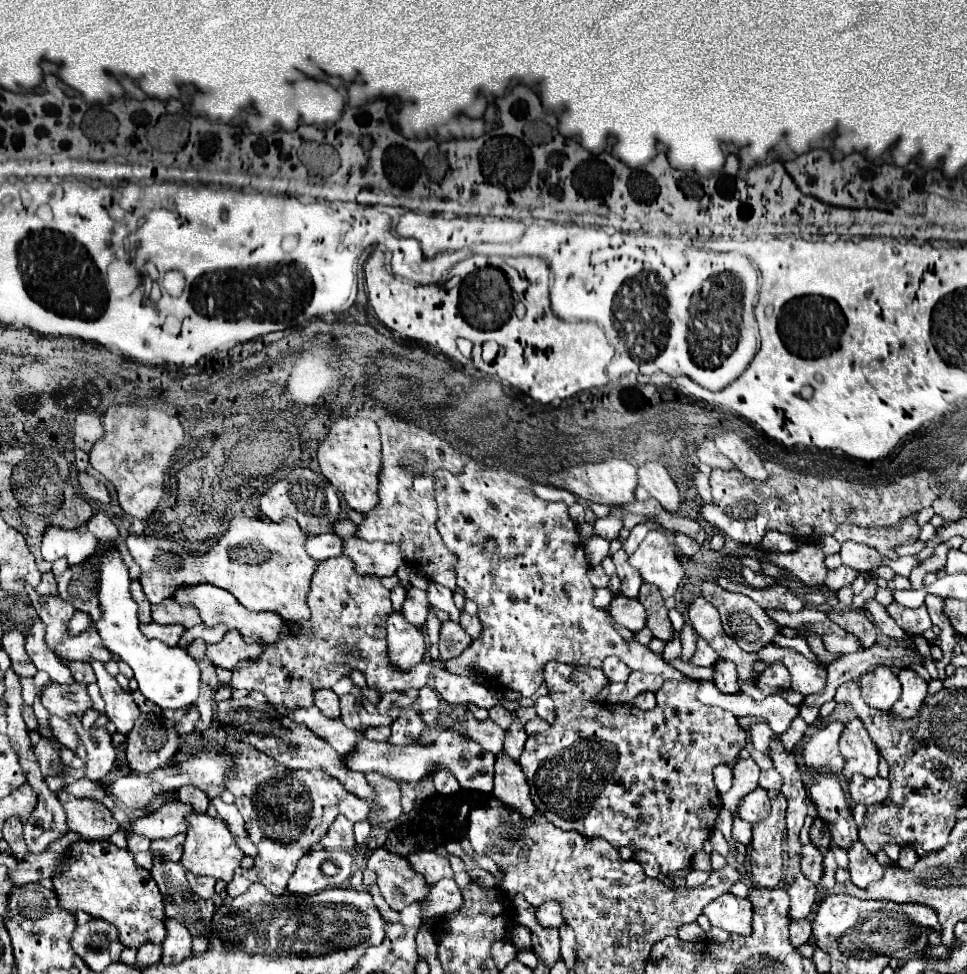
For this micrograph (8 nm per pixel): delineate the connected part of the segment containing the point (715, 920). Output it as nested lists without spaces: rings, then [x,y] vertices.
[[[724,894],[704,906],[702,910],[712,926],[728,930],[730,934],[750,936],[752,934],[752,902],[746,898],[738,898],[734,894]]]

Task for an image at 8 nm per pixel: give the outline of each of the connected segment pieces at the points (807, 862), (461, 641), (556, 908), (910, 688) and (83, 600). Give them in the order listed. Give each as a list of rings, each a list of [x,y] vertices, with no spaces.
[[[806,844],[802,848],[802,872],[814,884],[818,884],[822,880],[822,876],[824,876],[824,856],[822,856],[822,852],[816,844]]]
[[[448,620],[448,622],[442,622],[442,628],[440,628],[440,640],[438,640],[438,646],[440,646],[440,660],[446,662],[458,654],[462,654],[468,644],[472,642],[472,638],[466,634],[466,630]]]
[[[556,900],[538,906],[538,910],[536,910],[536,920],[538,920],[538,924],[544,926],[544,928],[560,928],[560,926],[564,926],[562,906],[560,906]]]
[[[904,668],[898,672],[898,680],[902,684],[902,696],[894,704],[894,708],[888,712],[892,720],[904,720],[904,718],[914,718],[916,712],[922,708],[924,698],[926,698],[926,680],[920,678],[914,670]]]
[[[56,560],[52,564],[52,574],[58,582],[58,594],[62,600],[70,602],[76,610],[86,612],[92,622],[102,618],[100,600],[96,594],[100,570],[94,566],[92,560],[86,560],[76,566],[68,564],[66,560]]]

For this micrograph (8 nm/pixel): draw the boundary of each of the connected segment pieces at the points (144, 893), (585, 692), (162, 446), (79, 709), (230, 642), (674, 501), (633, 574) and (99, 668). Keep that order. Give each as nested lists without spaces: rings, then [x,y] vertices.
[[[78,842],[72,846],[70,856],[70,862],[62,864],[60,874],[54,876],[54,890],[62,908],[70,912],[82,910],[114,924],[120,930],[120,942],[126,948],[164,942],[164,896],[150,872],[134,862],[132,852],[122,850],[112,842]]]
[[[552,662],[544,670],[544,678],[556,704],[556,720],[550,730],[528,736],[518,762],[530,784],[530,796],[536,808],[548,822],[556,824],[556,828],[576,830],[584,838],[600,836],[614,848],[628,846],[654,854],[662,874],[676,874],[680,870],[692,872],[694,854],[702,850],[722,808],[712,770],[718,764],[732,764],[748,740],[738,718],[728,710],[702,704],[696,698],[700,686],[700,680],[696,678],[664,682],[656,692],[660,694],[660,700],[654,710],[608,702],[594,706],[592,698],[594,694],[600,694],[602,680],[606,680],[600,668]]]
[[[110,406],[102,416],[102,426],[104,436],[92,446],[89,462],[116,486],[118,504],[128,516],[148,518],[158,508],[164,470],[170,466],[174,450],[184,444],[184,430],[178,418],[144,406]]]
[[[48,684],[42,690],[42,706],[50,714],[66,718],[66,714],[70,714],[70,712],[82,716],[84,710],[88,710],[92,706],[92,700],[90,700],[84,684],[72,684],[72,692],[68,692],[68,688]]]
[[[230,630],[220,642],[208,646],[208,658],[224,670],[234,670],[236,664],[246,660],[256,660],[260,658],[260,654],[262,646],[246,644],[238,630]]]
[[[646,462],[638,468],[638,488],[636,500],[656,498],[666,512],[678,512],[680,504],[684,502],[676,480],[670,476],[668,468],[662,462]]]
[[[618,550],[616,554],[612,554],[612,560],[616,564],[616,574],[620,578],[620,592],[626,598],[638,598],[642,580],[640,574],[628,564],[628,554],[624,550]]]
[[[92,662],[92,668],[96,672],[98,678],[98,686],[100,686],[100,694],[106,702],[106,716],[112,722],[134,722],[138,718],[138,706],[132,700],[132,694],[124,692],[120,688],[120,684],[116,682],[114,676],[110,676],[104,666],[100,662]]]

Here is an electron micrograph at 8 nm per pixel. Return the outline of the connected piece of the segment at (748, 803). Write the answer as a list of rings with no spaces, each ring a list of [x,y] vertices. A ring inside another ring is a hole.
[[[756,788],[754,792],[750,792],[738,808],[738,816],[742,820],[748,820],[750,824],[758,824],[760,820],[768,818],[768,812],[770,812],[770,798],[764,788]]]

